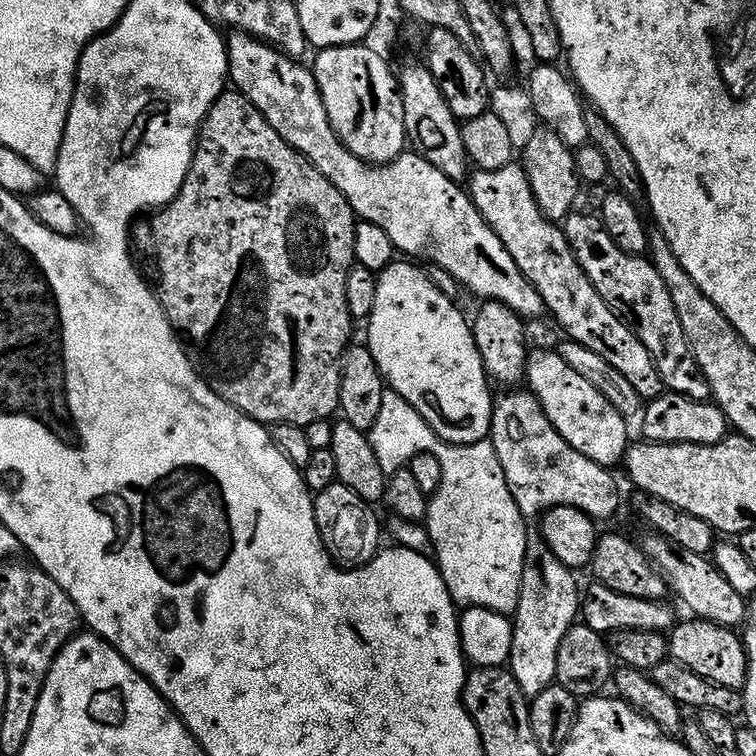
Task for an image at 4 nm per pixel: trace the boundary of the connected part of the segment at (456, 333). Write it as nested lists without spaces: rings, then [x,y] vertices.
[[[393,262],[379,273],[376,284],[376,297],[372,300],[372,317],[368,320],[368,344],[366,350],[374,358],[376,368],[384,377],[387,387],[391,391],[396,392],[410,406],[414,406],[418,410],[418,414],[427,424],[433,428],[436,435],[440,439],[445,440],[447,444],[476,444],[480,440],[489,439],[492,430],[492,410],[494,407],[494,395],[488,389],[490,385],[490,377],[484,370],[484,363],[480,357],[480,351],[476,345],[476,339],[472,336],[472,324],[459,312],[457,301],[447,297],[446,294],[438,290],[431,278],[428,277],[427,271],[423,267],[417,266],[412,262],[404,262],[408,264],[399,264]]]

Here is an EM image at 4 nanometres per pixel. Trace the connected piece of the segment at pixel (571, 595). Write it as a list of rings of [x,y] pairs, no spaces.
[[[532,530],[528,533],[528,553],[524,559],[524,573],[522,574],[522,586],[520,587],[520,601],[514,613],[512,625],[512,658],[510,671],[514,679],[521,682],[527,680],[544,680],[540,682],[552,682],[556,678],[558,666],[558,646],[562,638],[566,638],[572,625],[577,623],[578,613],[582,608],[582,588],[576,585],[573,569],[567,568],[549,550],[544,542],[544,537],[539,531]]]

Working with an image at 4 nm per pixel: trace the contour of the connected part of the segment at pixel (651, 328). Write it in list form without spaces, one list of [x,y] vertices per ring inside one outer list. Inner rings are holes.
[[[569,215],[562,224],[564,236],[576,260],[590,278],[594,290],[598,290],[609,308],[632,329],[642,346],[646,346],[665,389],[692,400],[711,401],[712,391],[694,358],[692,347],[682,330],[682,322],[678,322],[678,310],[674,310],[674,298],[670,298],[670,290],[666,290],[662,274],[658,274],[651,259],[645,258],[644,266],[640,266],[638,262],[632,262],[632,257],[624,258],[624,252],[618,254],[615,242],[595,215],[576,215]]]

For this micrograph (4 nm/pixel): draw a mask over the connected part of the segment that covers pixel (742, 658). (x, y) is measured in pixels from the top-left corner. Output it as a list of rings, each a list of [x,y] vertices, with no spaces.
[[[688,618],[685,624],[677,623],[670,632],[670,656],[694,674],[718,686],[740,690],[748,677],[748,659],[743,639],[733,629],[723,628],[708,620]]]

